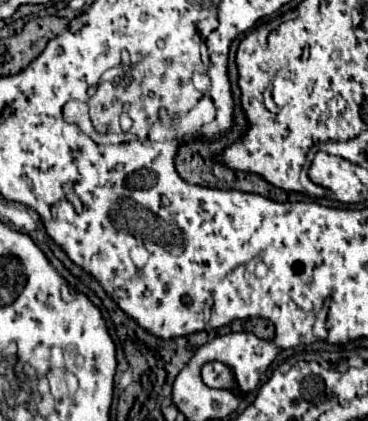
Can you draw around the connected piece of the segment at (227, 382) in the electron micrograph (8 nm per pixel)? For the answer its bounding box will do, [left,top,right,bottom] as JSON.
[201,362,241,396]

